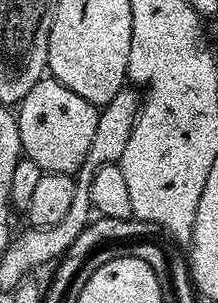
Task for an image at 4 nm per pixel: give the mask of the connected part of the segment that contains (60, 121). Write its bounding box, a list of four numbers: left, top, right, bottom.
[16,76,99,175]

